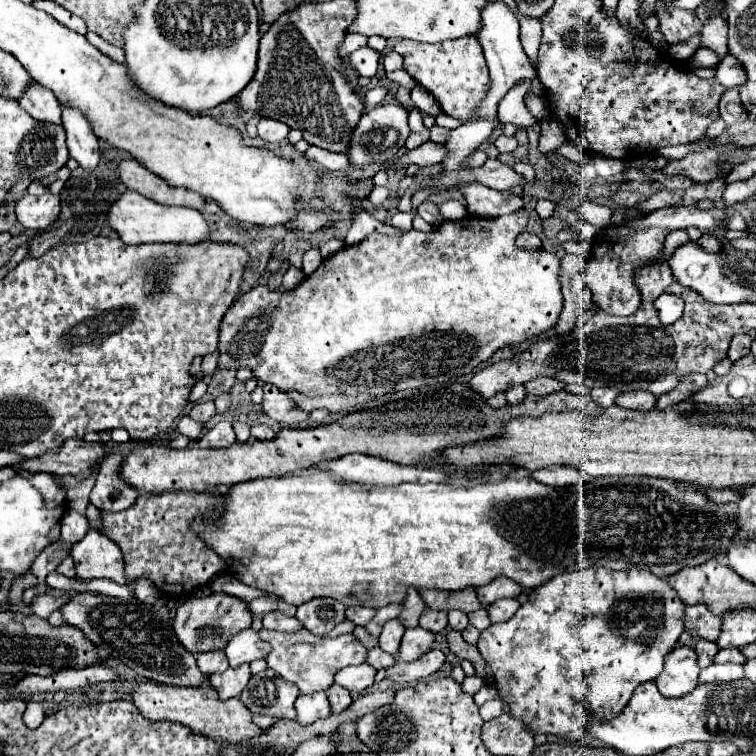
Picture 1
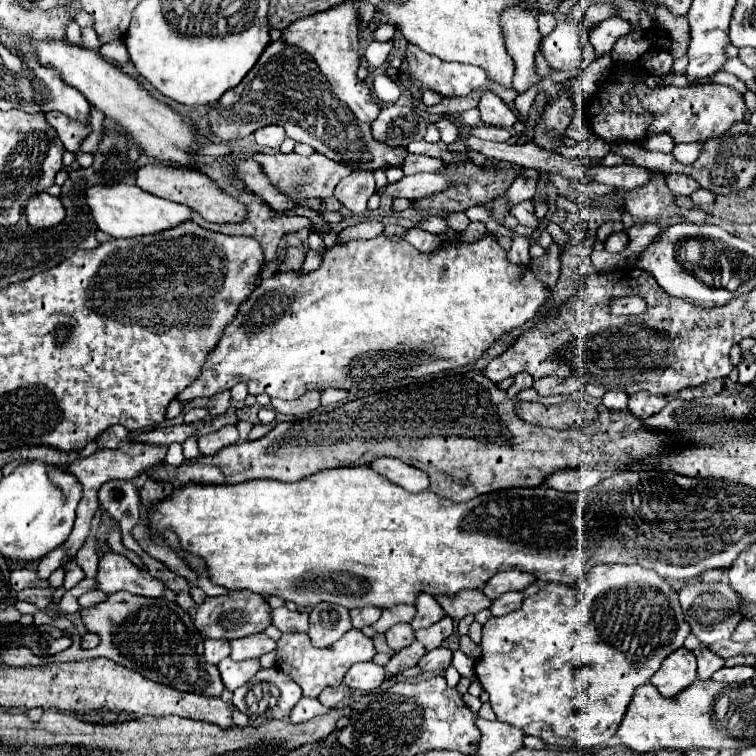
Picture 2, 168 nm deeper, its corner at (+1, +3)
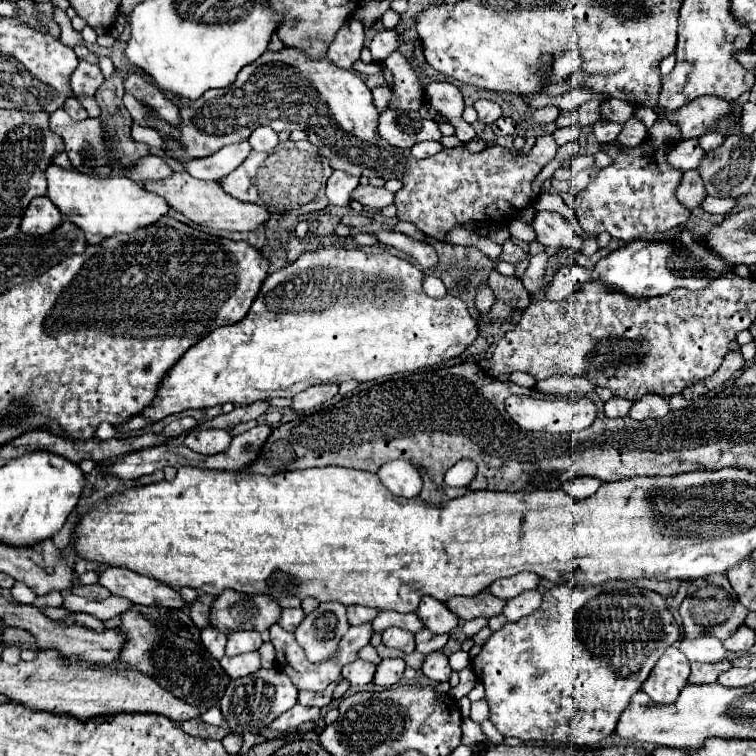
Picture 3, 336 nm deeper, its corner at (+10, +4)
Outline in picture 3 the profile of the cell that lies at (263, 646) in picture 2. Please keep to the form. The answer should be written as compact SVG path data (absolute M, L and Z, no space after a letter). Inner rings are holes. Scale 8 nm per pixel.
M235 631L235 633L229 633L229 637L227 637L225 653L229 657L233 657L233 655L257 651L261 647L261 643L263 641L261 641L261 635L257 631Z

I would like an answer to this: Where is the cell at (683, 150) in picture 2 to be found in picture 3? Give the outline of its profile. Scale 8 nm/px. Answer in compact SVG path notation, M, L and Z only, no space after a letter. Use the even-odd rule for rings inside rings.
M705 133L701 139L699 139L699 145L705 149L705 151L709 151L709 149L715 149L715 147L719 147L721 143L723 143L723 135L717 135L717 133Z

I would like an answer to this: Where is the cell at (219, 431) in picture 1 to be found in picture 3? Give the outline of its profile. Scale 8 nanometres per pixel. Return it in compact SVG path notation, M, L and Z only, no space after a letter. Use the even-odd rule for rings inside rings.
M205 429L205 431L197 431L191 435L185 435L183 443L203 455L217 455L221 451L225 451L231 443L231 435L225 429Z

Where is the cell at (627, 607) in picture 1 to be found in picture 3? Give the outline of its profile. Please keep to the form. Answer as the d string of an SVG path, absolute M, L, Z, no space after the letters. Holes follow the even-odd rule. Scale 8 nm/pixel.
M561 583L555 585L551 589L545 591L543 595L543 603L541 607L533 613L527 615L525 619L517 621L517 623L505 623L501 629L497 629L487 643L481 647L481 651L477 653L477 657L471 659L471 669L475 671L475 675L481 679L483 687L485 687L485 699L489 703L489 711L491 717L489 721L505 735L505 737L519 737L523 741L555 741L555 743L571 743L577 750L592 749L597 746L599 741L607 739L617 725L619 715L623 713L623 709L629 705L633 693L637 693L641 689L641 685L645 683L645 679L649 677L653 665L657 663L657 659L663 655L663 651L679 641L679 625L675 621L675 617L669 613L667 605L665 605L665 597L655 593L655 591L647 591L647 593L625 593L625 591L603 591L599 587L593 587L593 591L587 591L583 585L579 583Z

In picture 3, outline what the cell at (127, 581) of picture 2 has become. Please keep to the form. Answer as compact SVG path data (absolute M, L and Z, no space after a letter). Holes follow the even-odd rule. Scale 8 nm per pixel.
M107 567L101 571L99 585L107 587L111 595L125 597L137 605L159 605L171 609L183 607L183 601L175 589L125 567Z

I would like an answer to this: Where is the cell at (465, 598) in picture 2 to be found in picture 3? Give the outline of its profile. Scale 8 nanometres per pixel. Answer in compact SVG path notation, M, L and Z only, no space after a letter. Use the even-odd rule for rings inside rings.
M481 591L473 597L453 597L445 603L451 611L455 611L455 615L463 621L475 619L475 617L493 617L497 613L501 613L505 601L491 595L489 591Z

